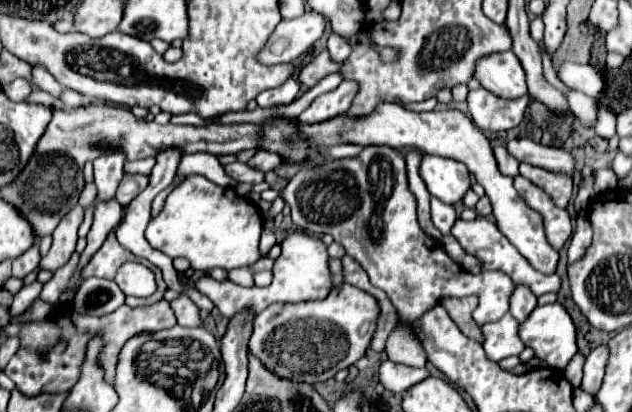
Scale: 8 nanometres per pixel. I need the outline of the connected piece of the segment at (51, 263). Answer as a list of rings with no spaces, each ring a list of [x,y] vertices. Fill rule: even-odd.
[[[76,204],[58,224],[58,228],[52,232],[52,248],[50,252],[46,254],[46,258],[42,258],[40,262],[40,268],[42,270],[50,270],[50,272],[56,272],[58,268],[62,268],[74,248],[76,248],[76,240],[78,240],[78,226],[82,224],[82,218],[84,218],[84,208],[80,204]]]

